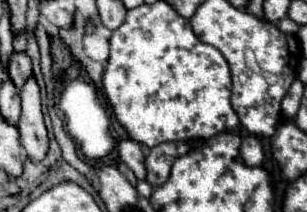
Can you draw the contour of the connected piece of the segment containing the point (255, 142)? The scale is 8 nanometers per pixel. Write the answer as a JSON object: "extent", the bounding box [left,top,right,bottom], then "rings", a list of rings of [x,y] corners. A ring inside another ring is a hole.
{"extent":[241,134,265,166],"rings":[[[249,134],[243,138],[241,142],[241,158],[245,160],[247,166],[261,166],[265,160],[265,150],[263,150],[263,142],[259,136]]]}

